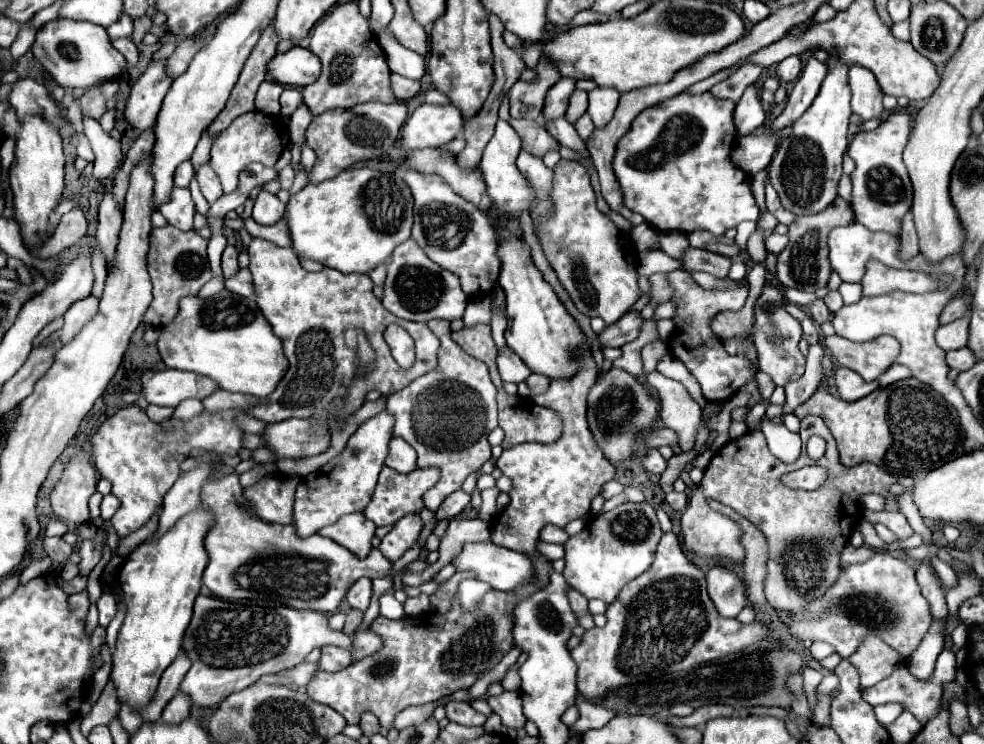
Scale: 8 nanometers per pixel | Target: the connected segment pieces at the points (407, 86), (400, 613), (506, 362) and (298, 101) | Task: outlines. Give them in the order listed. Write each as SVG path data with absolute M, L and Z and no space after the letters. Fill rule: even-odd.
M392 74L390 82L392 82L392 92L396 94L398 100L410 100L420 90L420 82L418 80L408 80L408 78L400 76L400 74Z
M384 594L379 599L380 615L392 619L402 619L405 617L403 604L398 602L394 595Z
M510 348L498 352L498 370L504 382L514 382L514 384L524 382L532 374L532 370Z
M286 86L282 96L280 96L280 104L282 104L282 110L280 110L280 116L282 118L290 118L294 114L294 110L298 106L302 106L302 94L298 88L292 88L292 86Z

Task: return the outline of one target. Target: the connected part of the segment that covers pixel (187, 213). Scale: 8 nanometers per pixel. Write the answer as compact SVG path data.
M174 188L172 190L172 200L164 206L158 208L162 212L162 216L168 220L170 226L178 228L178 230L192 230L192 222L194 222L194 202L190 198L190 190L188 188Z

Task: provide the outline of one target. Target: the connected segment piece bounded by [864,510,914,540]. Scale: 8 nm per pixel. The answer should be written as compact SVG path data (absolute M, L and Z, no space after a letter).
M864 510L864 518L870 520L872 524L876 522L882 522L886 528L890 528L900 540L906 540L910 538L914 532L908 524L908 520L904 518L904 514L900 514L898 510L896 512L870 512L870 510Z

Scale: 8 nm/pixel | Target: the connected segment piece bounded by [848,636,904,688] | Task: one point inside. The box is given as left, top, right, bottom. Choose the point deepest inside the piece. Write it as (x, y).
(873, 668)

